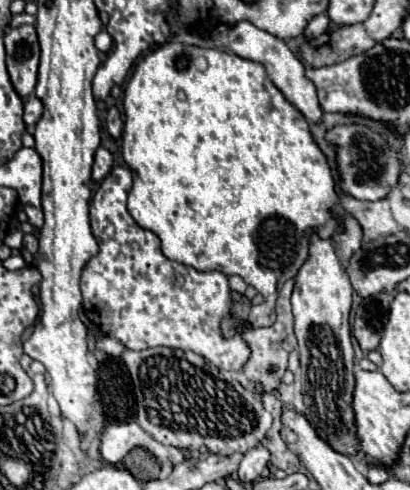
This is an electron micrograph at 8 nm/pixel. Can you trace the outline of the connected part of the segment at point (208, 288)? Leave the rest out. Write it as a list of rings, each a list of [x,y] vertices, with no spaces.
[[[113,167],[91,201],[91,229],[99,243],[99,253],[87,263],[81,275],[87,317],[105,335],[123,341],[127,349],[189,349],[223,371],[239,371],[249,357],[249,347],[241,335],[223,339],[219,331],[219,321],[231,311],[227,277],[219,271],[199,273],[193,267],[169,261],[161,253],[159,237],[139,227],[127,211],[131,181],[129,167]]]

